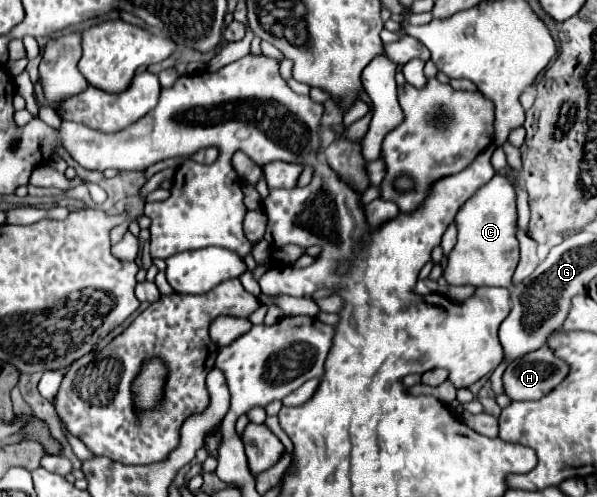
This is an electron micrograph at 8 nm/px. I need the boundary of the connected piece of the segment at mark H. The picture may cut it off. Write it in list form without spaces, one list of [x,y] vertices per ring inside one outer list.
[[[541,347],[509,363],[503,373],[505,393],[513,401],[541,399],[551,393],[569,373],[569,365],[555,357],[549,347]]]

